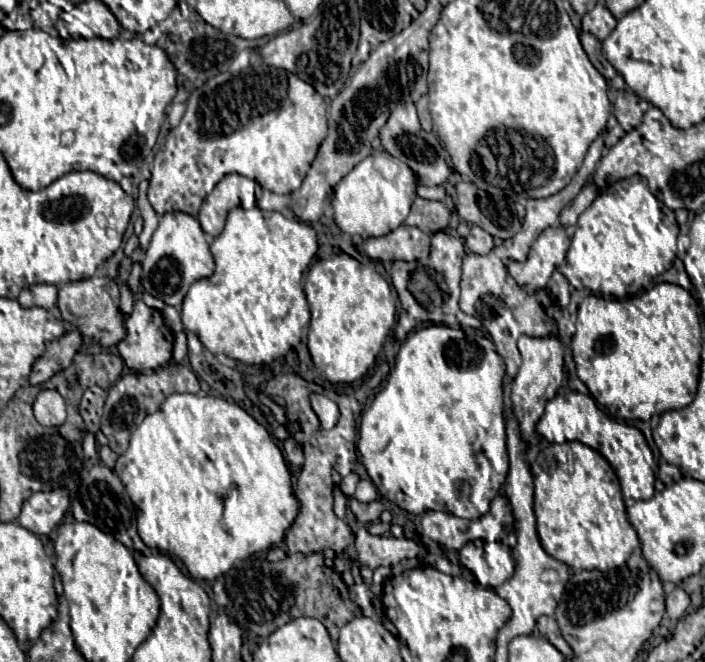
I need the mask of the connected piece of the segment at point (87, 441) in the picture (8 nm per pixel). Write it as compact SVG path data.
M87 432L84 436L82 447L84 451L84 459L92 459L98 456L97 442L95 435Z

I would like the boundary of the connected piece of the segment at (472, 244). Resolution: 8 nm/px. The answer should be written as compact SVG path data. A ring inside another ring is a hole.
M471 226L471 232L465 238L465 244L475 254L487 254L493 248L493 238L479 226Z

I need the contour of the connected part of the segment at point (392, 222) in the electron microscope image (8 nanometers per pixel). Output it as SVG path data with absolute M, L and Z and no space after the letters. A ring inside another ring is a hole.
M375 151L361 160L333 190L333 218L341 232L361 236L363 240L385 236L399 228L417 197L417 180L413 171L386 151Z

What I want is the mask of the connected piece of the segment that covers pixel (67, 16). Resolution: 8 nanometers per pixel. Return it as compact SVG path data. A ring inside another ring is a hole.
M73 9L59 15L56 28L59 36L65 41L78 38L89 39L97 36L85 22L81 22L79 18L73 16Z

